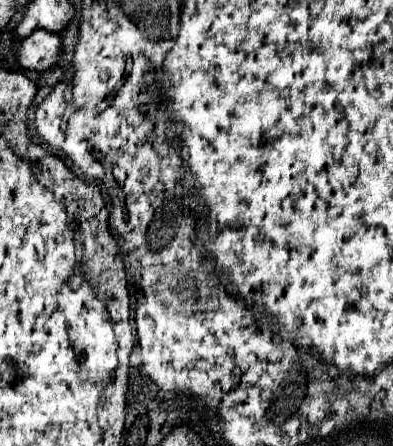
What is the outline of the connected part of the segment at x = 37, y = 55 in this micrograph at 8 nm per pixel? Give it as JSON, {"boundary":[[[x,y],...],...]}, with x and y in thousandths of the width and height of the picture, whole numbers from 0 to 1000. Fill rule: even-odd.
{"boundary":[[[84,72],[74,85],[48,94],[48,130],[43,139],[64,157],[99,157],[115,161],[150,139],[155,117],[155,85],[135,72]]]}

